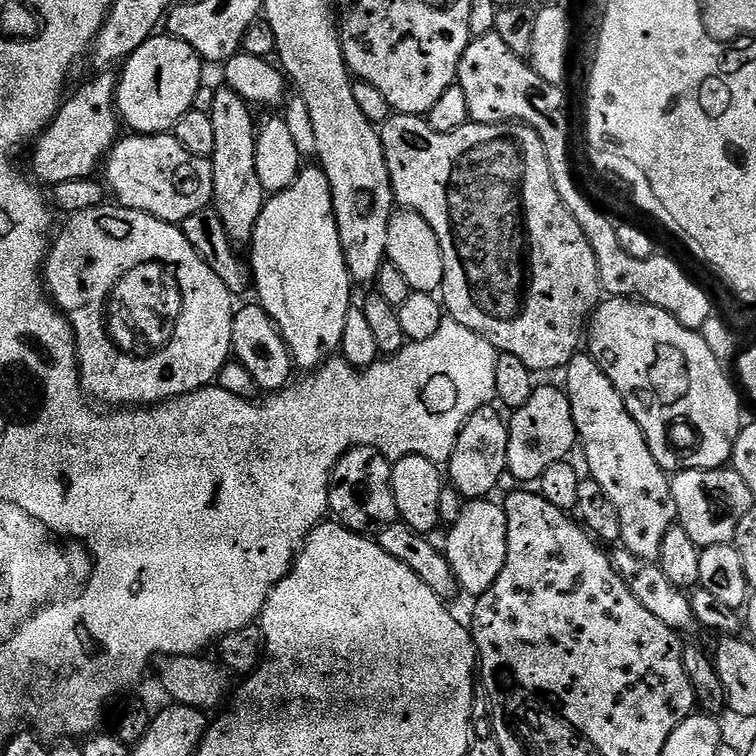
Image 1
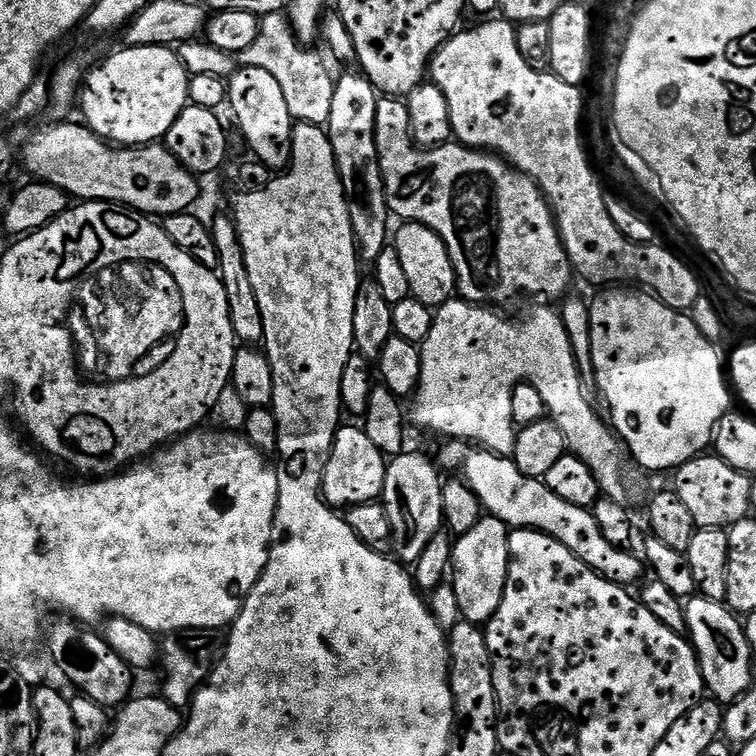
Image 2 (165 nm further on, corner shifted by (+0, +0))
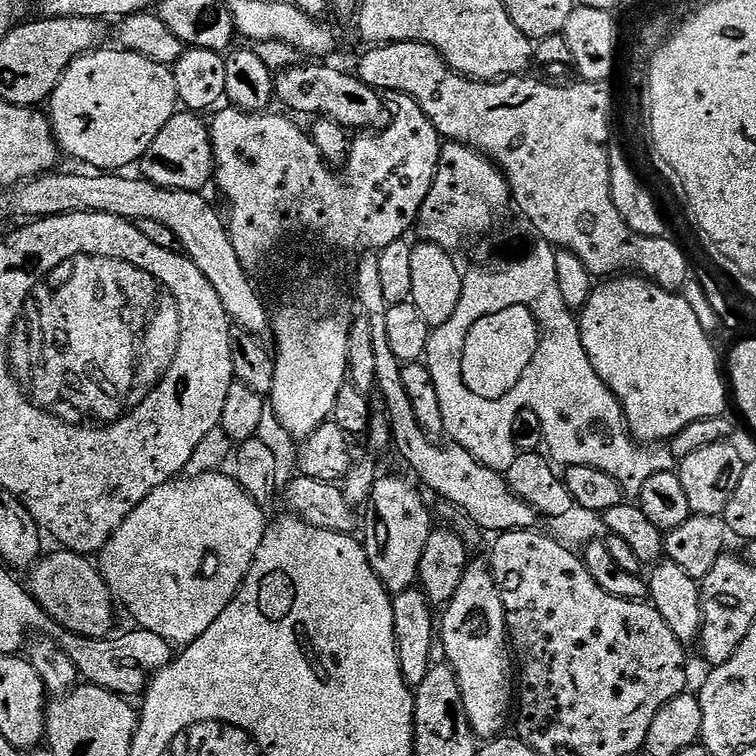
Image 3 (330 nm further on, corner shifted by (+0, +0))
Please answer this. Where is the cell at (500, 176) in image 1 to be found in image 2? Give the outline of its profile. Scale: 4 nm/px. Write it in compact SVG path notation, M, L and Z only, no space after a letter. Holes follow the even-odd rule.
M380 98L377 102L376 120L376 142L377 154L380 159L381 174L385 184L385 194L388 200L388 210L393 217L401 216L399 219L414 224L424 224L430 230L434 230L442 238L446 250L450 254L450 262L456 271L456 286L459 295L470 304L481 306L500 306L496 304L508 304L515 296L525 292L528 296L557 296L563 298L569 295L568 288L574 281L572 263L564 249L564 243L560 237L560 229L556 227L556 217L552 215L552 206L548 203L547 196L532 179L518 168L513 168L507 160L487 150L469 148L459 142L437 144L435 146L418 146L412 134L412 119L408 113L408 105L400 98Z

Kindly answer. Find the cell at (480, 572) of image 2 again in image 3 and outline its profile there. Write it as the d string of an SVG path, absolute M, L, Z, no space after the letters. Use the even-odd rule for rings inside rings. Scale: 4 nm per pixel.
M473 559L469 563L454 598L443 612L444 620L442 616L438 628L439 643L444 643L447 663L452 665L459 679L468 721L477 737L487 742L507 729L504 727L508 720L504 715L514 704L514 660L510 655L510 641L504 622L504 603L496 577L485 561L483 564Z

